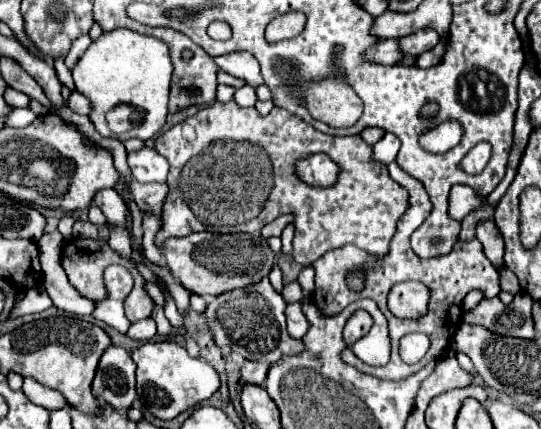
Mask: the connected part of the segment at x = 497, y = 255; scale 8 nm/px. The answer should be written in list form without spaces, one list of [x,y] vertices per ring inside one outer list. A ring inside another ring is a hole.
[[[493,220],[480,221],[476,226],[476,238],[482,243],[485,255],[498,271],[504,265],[504,240]]]

